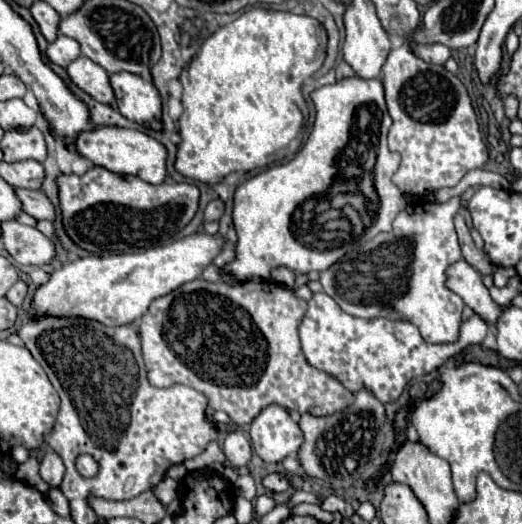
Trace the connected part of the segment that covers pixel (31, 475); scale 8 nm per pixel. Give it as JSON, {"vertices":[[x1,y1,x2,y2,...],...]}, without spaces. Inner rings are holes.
{"vertices":[[29,457,23,465,19,465,17,479,23,481,23,483,27,483,27,485,31,485,31,487,35,487,37,491,43,491,43,493,49,491,47,483,43,483,43,479,39,475,39,461,35,457]]}

